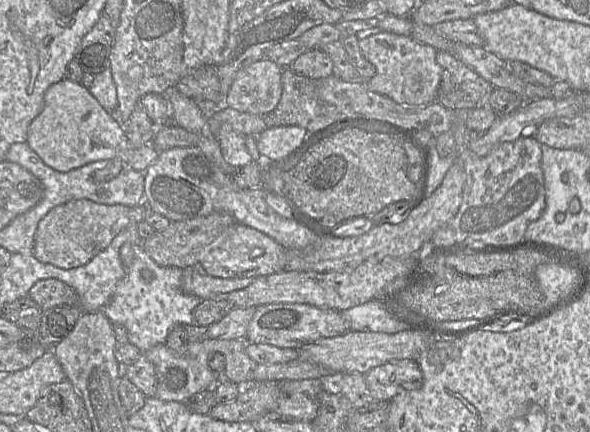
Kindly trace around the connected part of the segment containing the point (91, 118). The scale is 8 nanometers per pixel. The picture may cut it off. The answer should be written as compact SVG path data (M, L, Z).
M66 78L51 85L45 92L43 110L30 123L26 142L47 166L59 172L68 172L94 161L113 158L120 158L127 167L144 172L159 156L159 151L152 145L133 147L116 118L99 104L89 89Z

